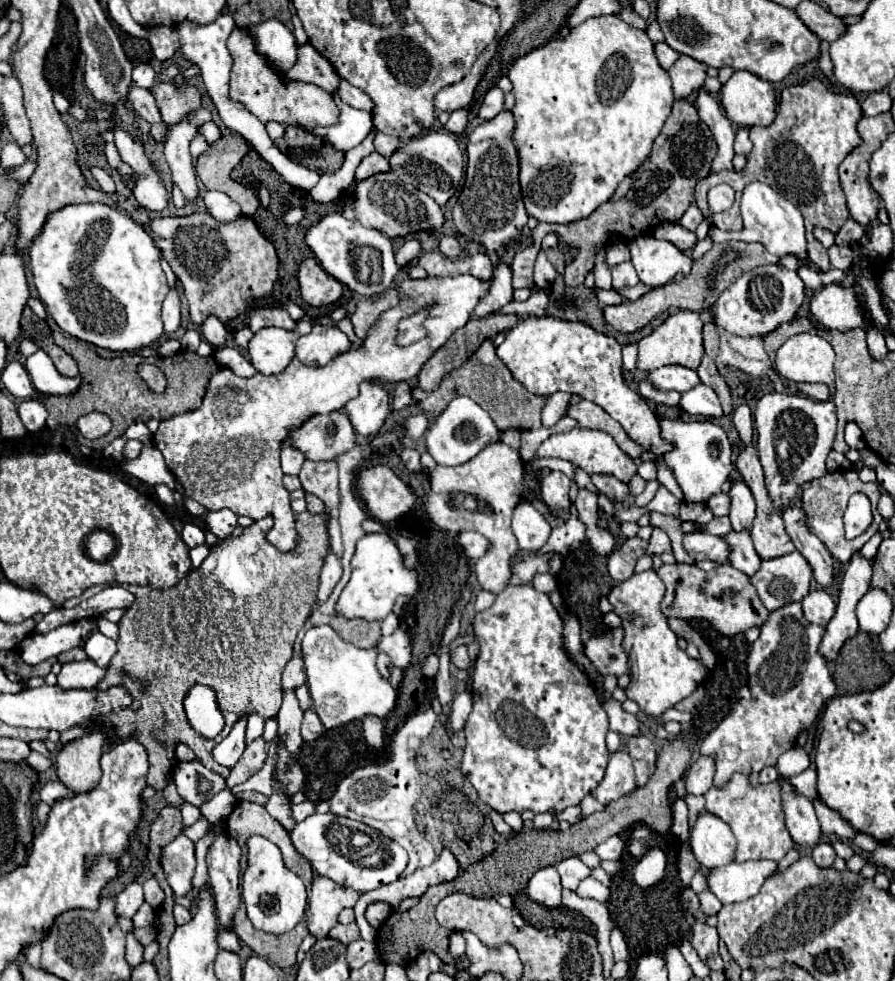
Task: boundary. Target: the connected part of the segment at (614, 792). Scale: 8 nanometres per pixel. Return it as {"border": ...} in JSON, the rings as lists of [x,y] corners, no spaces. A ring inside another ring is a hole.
{"border":[[[616,751],[610,755],[606,775],[602,783],[592,791],[592,795],[602,805],[608,805],[624,795],[630,795],[634,789],[636,789],[636,781],[634,781],[632,759],[626,751]]]}

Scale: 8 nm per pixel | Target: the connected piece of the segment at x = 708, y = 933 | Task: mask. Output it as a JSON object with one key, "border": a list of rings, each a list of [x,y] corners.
{"border":[[[684,909],[684,915],[692,927],[692,947],[698,951],[698,955],[704,959],[706,955],[718,953],[718,933],[714,927],[710,927],[706,921],[698,921],[692,913]]]}

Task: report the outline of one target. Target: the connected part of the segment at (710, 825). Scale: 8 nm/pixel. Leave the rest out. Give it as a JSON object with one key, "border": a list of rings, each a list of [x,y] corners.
{"border":[[[716,815],[698,817],[692,829],[692,853],[706,869],[716,869],[734,861],[736,839],[728,823]]]}

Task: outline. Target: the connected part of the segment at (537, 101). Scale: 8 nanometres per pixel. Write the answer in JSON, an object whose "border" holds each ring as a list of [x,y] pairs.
{"border":[[[616,15],[592,17],[564,41],[554,39],[530,51],[510,67],[508,79],[516,97],[512,143],[520,159],[522,201],[530,217],[546,223],[572,223],[606,203],[620,181],[648,157],[674,103],[672,81],[656,59],[654,43]]]}

